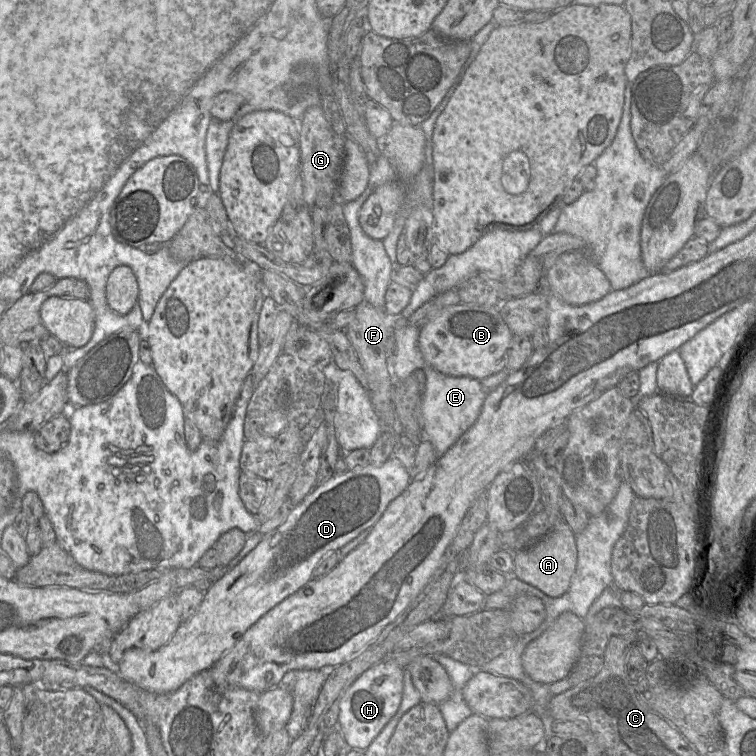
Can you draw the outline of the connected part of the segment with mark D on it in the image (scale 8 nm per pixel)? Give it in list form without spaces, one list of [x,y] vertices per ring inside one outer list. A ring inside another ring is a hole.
[[[396,457],[380,466],[367,465],[338,473],[316,486],[302,502],[294,505],[286,521],[272,533],[263,536],[260,543],[223,578],[205,592],[204,599],[194,616],[182,621],[172,638],[155,651],[132,648],[127,650],[117,665],[105,654],[105,666],[137,687],[154,693],[175,691],[194,675],[208,670],[226,652],[231,650],[244,633],[263,615],[313,579],[313,571],[321,560],[337,552],[362,532],[369,531],[381,518],[391,501],[410,484],[409,471]]]

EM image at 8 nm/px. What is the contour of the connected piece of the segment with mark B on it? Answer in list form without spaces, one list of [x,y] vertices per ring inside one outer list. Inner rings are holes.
[[[456,303],[439,311],[420,328],[418,343],[425,361],[438,372],[482,380],[505,369],[513,336],[499,306]]]

